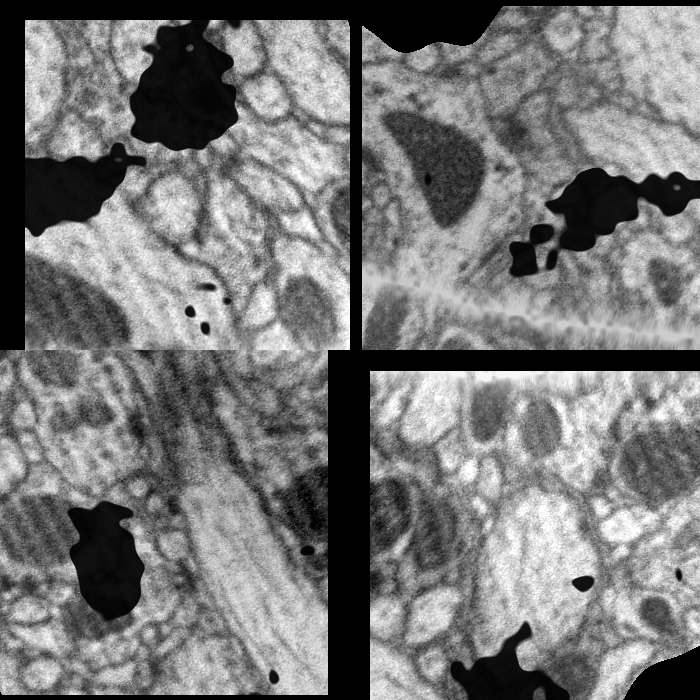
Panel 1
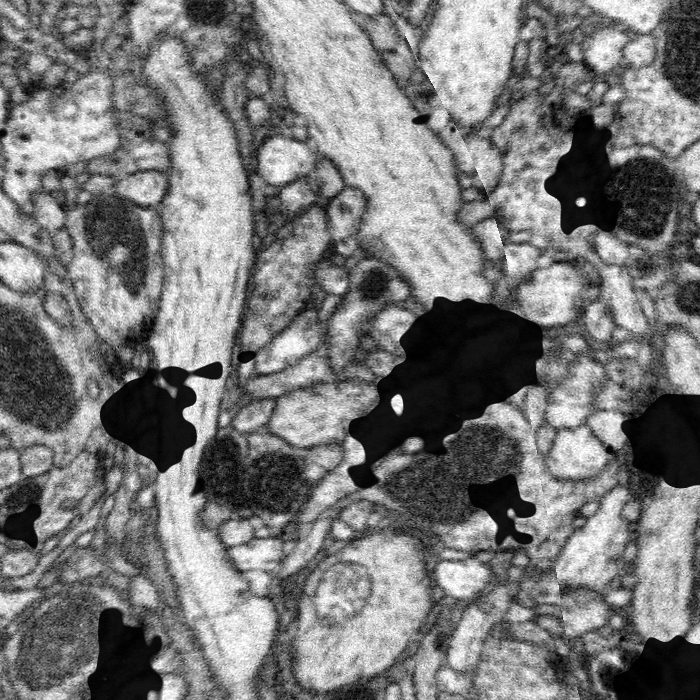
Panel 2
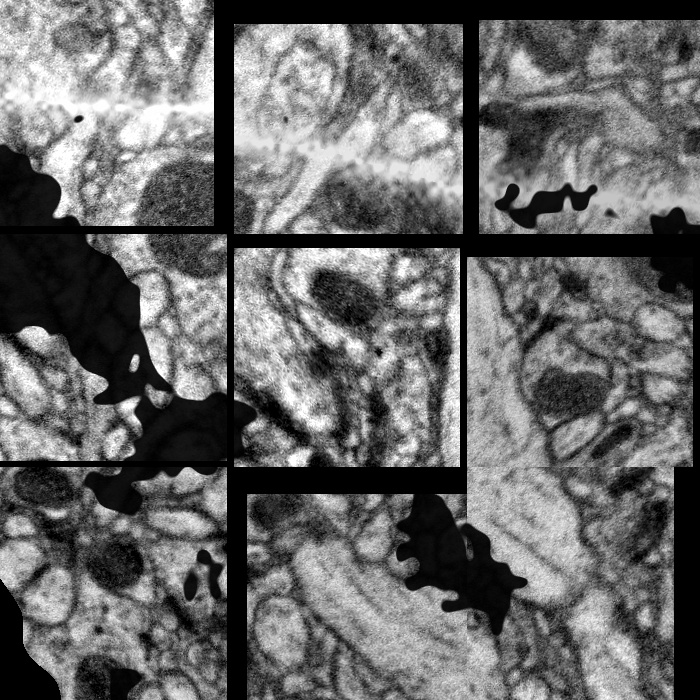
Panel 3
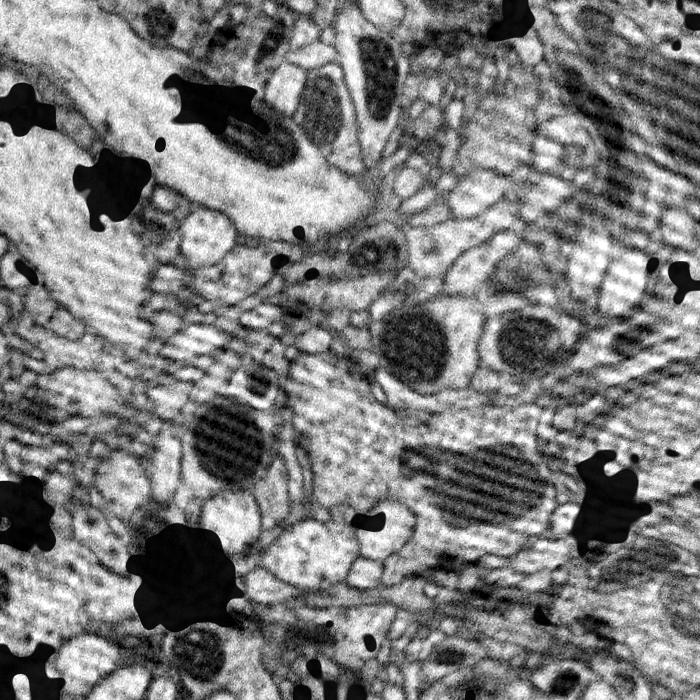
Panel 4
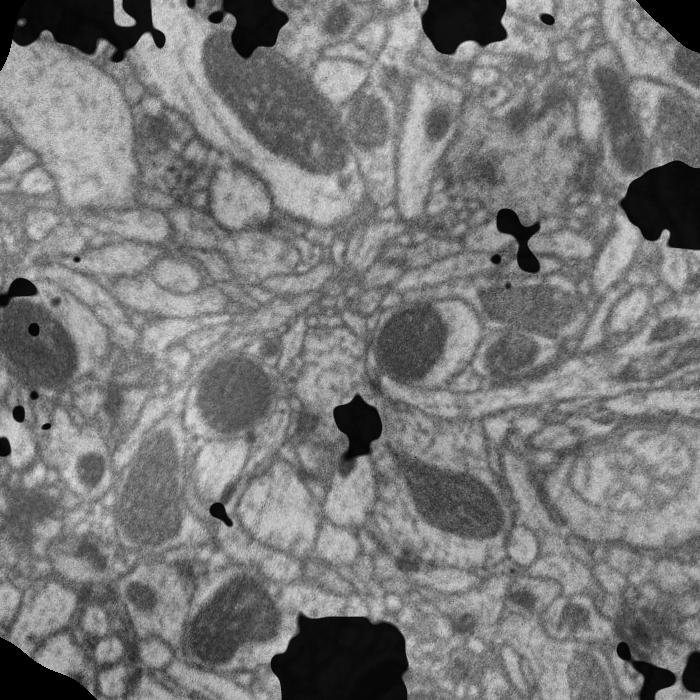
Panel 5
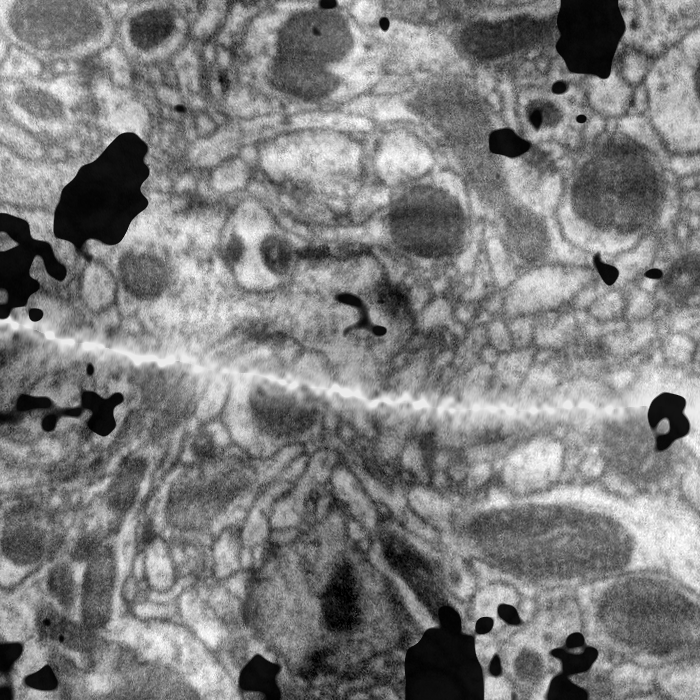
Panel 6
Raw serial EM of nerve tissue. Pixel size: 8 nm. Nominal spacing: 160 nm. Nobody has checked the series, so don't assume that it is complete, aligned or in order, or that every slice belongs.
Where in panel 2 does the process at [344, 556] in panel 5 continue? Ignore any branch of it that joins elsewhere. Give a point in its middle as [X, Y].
[614, 430]

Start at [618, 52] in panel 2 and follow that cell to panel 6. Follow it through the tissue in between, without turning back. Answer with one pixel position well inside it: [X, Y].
[607, 94]

